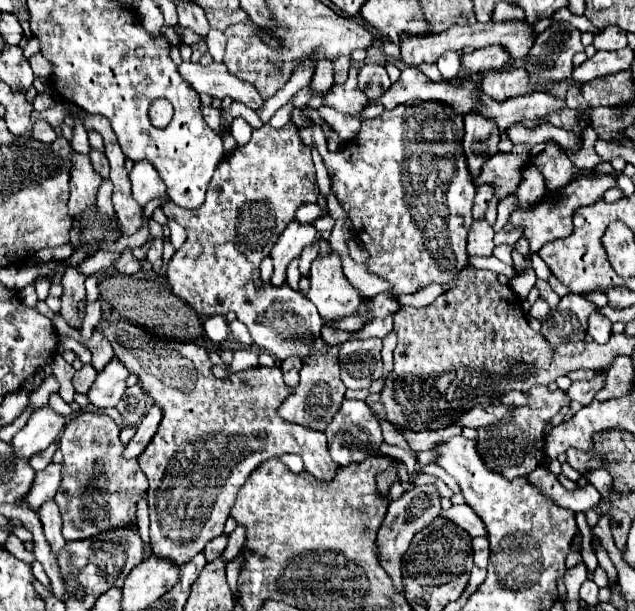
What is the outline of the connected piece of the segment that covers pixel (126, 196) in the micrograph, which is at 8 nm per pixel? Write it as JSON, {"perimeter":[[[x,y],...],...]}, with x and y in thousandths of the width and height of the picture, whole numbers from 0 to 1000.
{"perimeter":[[[135,187],[132,190],[132,206],[139,213],[157,216],[157,223],[164,226],[164,252],[173,262],[173,295],[180,301],[176,334],[180,334],[180,344],[183,344],[186,360],[192,367],[192,376],[202,386],[208,386],[227,367],[227,357],[224,357],[220,334],[208,324],[205,291],[202,291],[198,275],[195,275],[198,255],[192,252],[189,236],[186,236],[186,229],[180,223],[180,213],[173,209],[173,200],[164,190],[142,190],[142,187]]]}

